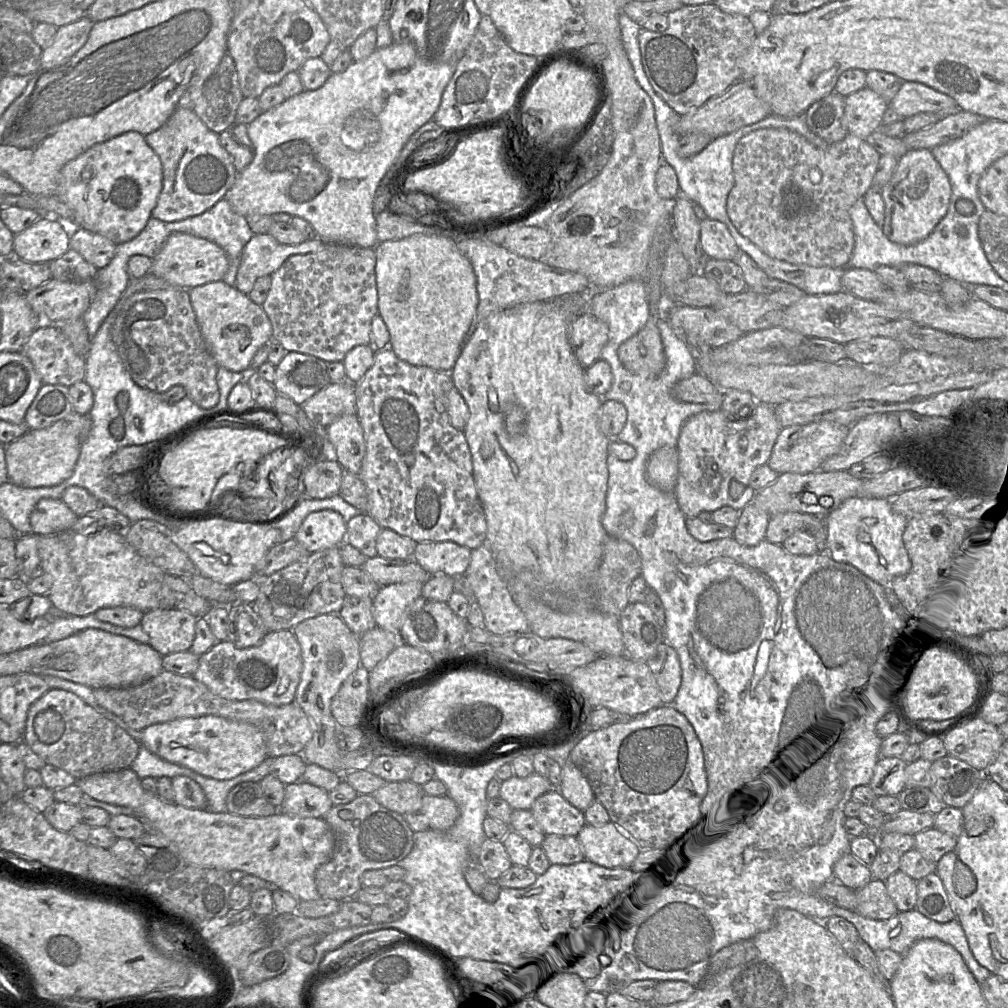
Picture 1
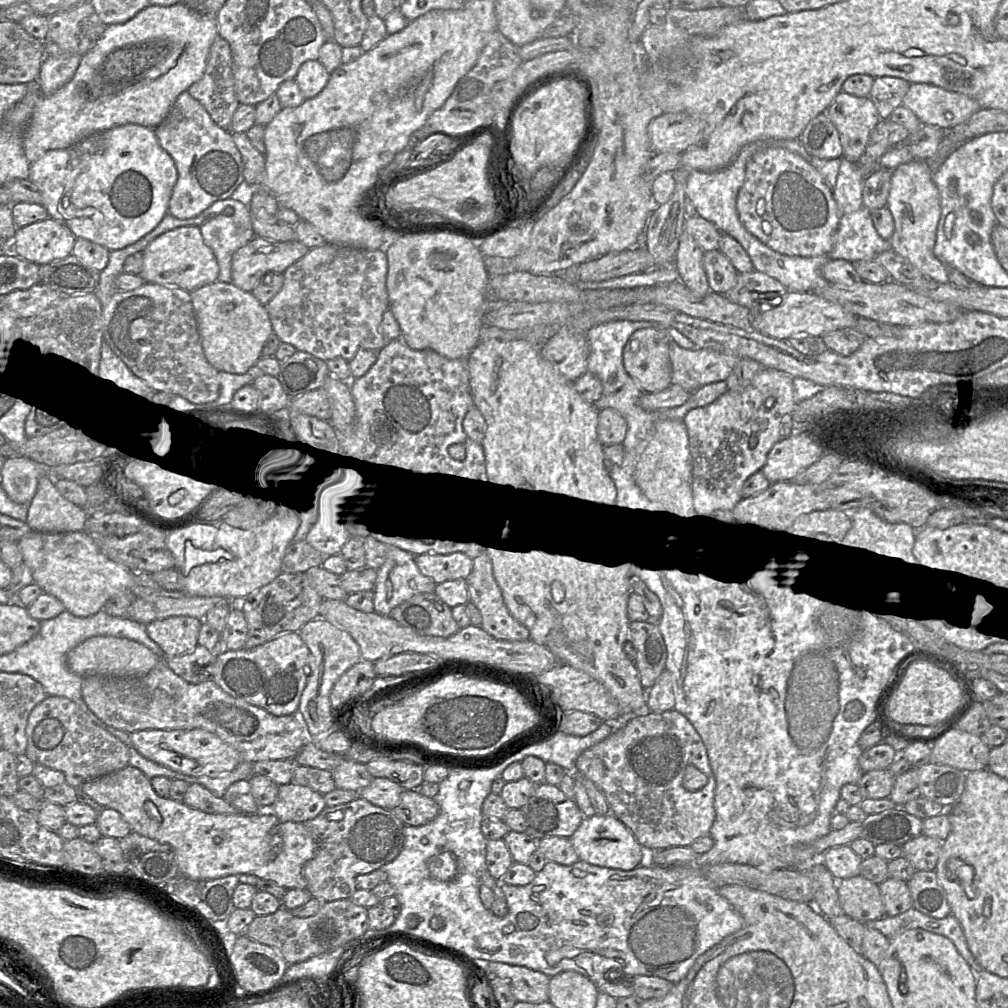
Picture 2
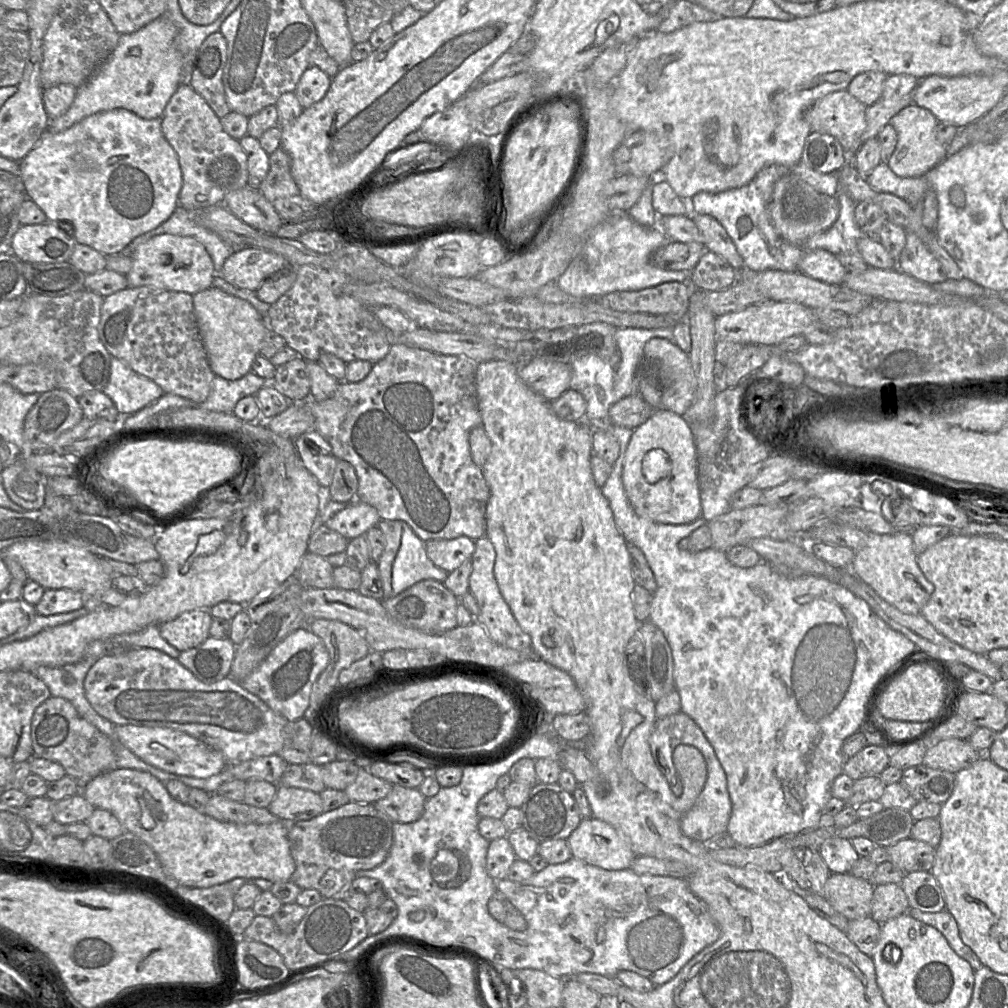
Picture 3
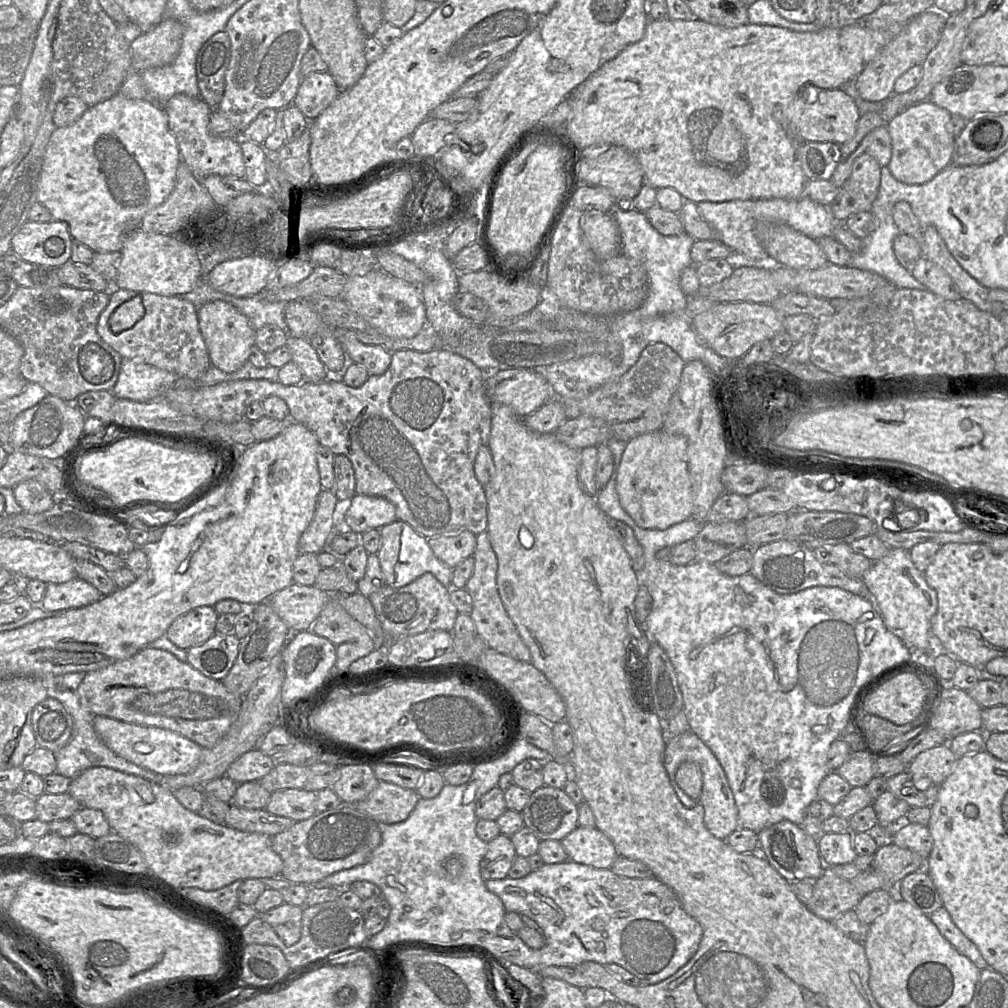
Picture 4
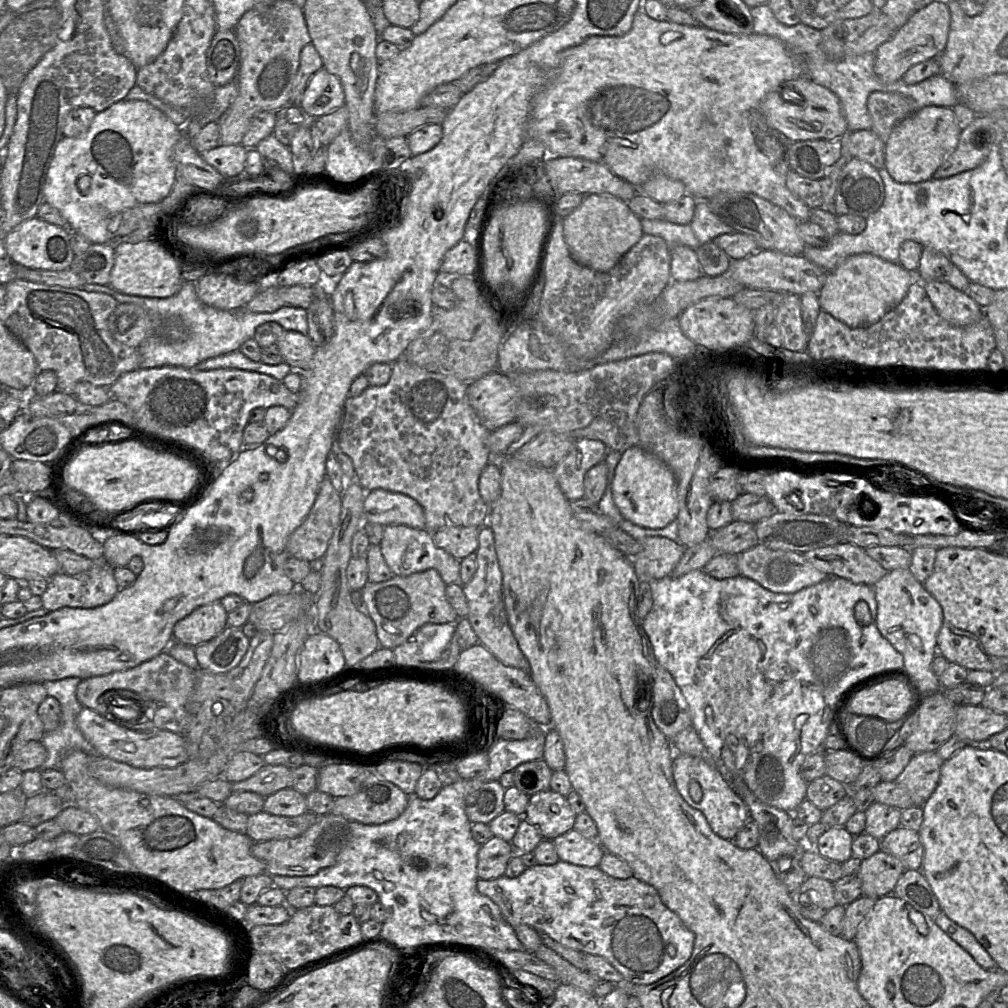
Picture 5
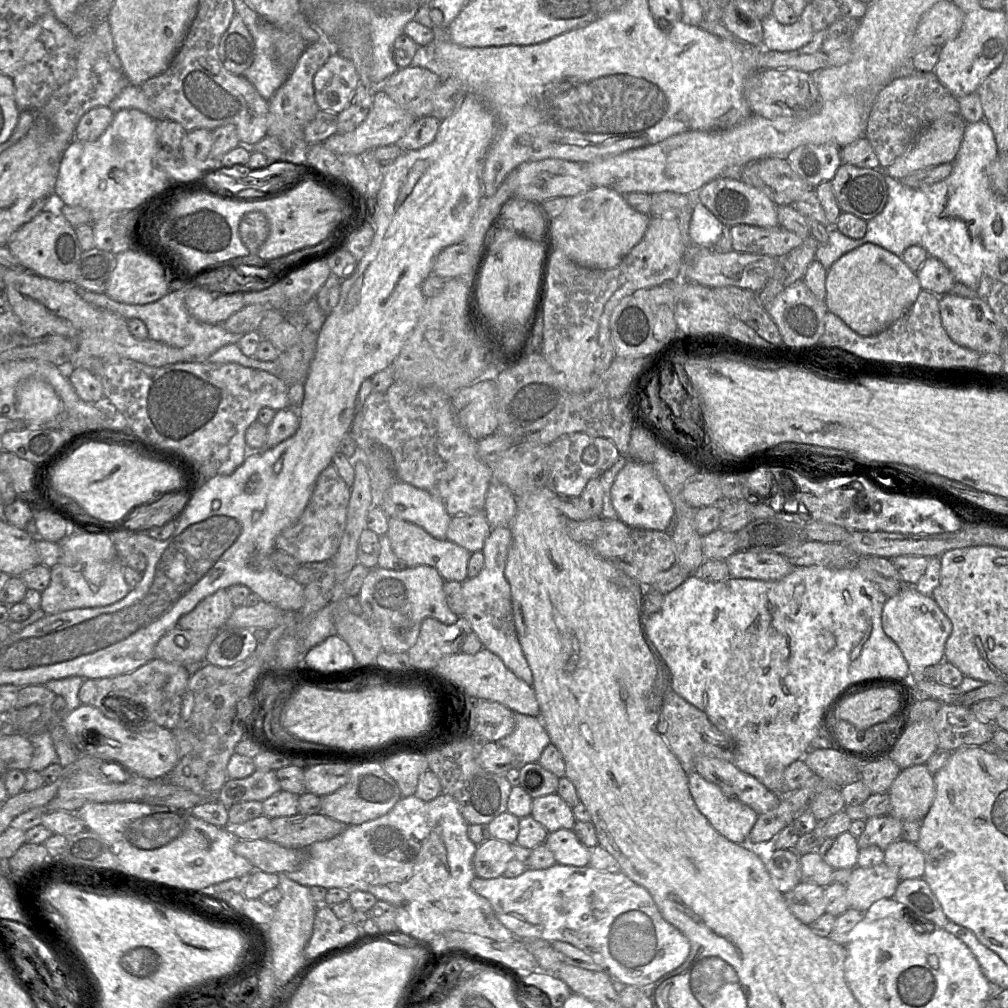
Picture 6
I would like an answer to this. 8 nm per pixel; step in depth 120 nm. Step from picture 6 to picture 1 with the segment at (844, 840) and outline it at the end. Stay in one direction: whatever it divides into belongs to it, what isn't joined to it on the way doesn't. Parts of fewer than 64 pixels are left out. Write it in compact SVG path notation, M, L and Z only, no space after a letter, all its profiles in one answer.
M847 851L834 863L832 879L857 890L864 887L872 879L872 875L866 864Z

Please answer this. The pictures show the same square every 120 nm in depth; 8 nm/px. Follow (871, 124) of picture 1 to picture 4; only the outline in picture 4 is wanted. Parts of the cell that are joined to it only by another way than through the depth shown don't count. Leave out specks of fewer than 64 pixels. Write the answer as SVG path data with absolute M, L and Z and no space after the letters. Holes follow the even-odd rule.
M803 85L793 102L790 128L803 141L834 142L842 145L854 136L859 118L857 105L843 89L822 89ZM803 93L803 99L799 99L798 96Z

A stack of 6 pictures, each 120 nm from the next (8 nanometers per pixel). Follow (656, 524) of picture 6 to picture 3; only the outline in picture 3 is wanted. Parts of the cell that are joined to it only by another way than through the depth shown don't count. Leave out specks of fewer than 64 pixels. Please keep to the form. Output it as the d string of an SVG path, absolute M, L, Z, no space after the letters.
M656 409L630 438L623 464L622 481L634 510L662 524L685 524L701 517L697 451L692 429L683 416Z

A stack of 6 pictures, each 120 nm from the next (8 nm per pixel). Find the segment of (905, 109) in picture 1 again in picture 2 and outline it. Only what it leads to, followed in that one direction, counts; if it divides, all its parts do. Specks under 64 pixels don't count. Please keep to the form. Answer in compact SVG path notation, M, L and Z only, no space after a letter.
M910 83L902 105L910 109L922 124L939 126L944 130L951 129L967 121L982 108L976 100L964 94L947 91L927 83Z

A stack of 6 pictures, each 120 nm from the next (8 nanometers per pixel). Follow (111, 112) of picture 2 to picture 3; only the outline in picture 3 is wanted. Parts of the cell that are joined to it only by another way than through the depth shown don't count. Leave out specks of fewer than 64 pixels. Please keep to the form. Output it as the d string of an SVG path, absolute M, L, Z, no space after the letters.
M162 15L133 33L120 35L118 45L111 56L83 85L77 88L69 109L63 115L50 120L47 130L61 132L85 117L114 109L128 110L143 119L161 119L170 98L184 82L184 63L174 45L176 32L173 23Z

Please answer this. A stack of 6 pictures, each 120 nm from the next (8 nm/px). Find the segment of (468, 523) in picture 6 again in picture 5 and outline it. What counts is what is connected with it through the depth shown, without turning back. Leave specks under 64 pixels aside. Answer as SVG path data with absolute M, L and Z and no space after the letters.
M446 526L432 533L434 544L458 560L462 560L478 547L477 527Z

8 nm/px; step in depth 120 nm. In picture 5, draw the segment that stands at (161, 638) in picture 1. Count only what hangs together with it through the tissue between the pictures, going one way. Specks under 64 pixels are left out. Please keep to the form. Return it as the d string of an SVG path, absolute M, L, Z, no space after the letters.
M220 601L200 606L173 627L173 639L190 647L206 643L227 626L228 612Z

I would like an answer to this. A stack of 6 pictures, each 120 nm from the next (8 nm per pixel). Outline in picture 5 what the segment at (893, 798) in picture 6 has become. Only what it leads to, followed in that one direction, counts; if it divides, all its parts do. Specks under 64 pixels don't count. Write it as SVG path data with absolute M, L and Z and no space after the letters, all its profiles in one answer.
M936 751L914 754L895 780L910 794L914 806L922 807L938 785L944 760Z

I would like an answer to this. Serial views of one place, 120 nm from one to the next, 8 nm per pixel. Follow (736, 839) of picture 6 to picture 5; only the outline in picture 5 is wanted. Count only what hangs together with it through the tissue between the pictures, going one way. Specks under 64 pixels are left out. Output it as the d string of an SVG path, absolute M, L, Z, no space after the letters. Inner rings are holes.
M681 753L674 754L672 768L676 787L683 799L705 815L715 834L723 839L733 840L750 819L750 816L746 804L729 786L720 771L703 758ZM691 780L698 781L702 787L703 796L700 801L694 801L689 794L689 782Z

